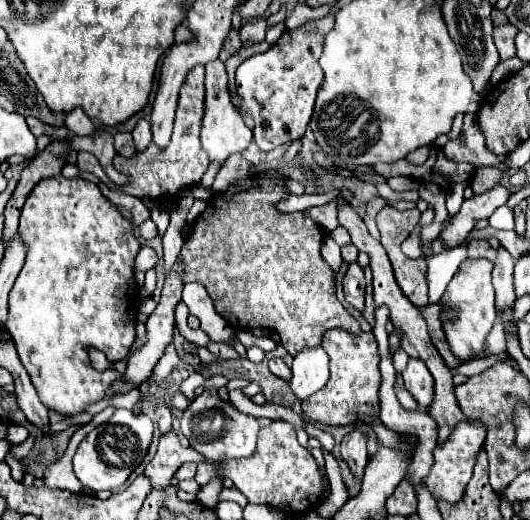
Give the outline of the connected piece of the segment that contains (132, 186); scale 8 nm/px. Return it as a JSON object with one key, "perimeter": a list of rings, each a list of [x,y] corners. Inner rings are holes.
{"perimeter":[[[196,65],[190,69],[190,73],[186,75],[186,81],[182,83],[180,87],[180,95],[178,95],[178,109],[176,109],[176,121],[174,121],[174,133],[172,133],[172,141],[168,145],[166,151],[158,151],[158,147],[154,147],[154,143],[142,151],[142,153],[136,153],[134,157],[126,159],[126,157],[120,157],[116,155],[114,157],[114,169],[120,171],[120,173],[126,173],[130,179],[126,185],[116,185],[108,179],[108,175],[104,173],[100,161],[92,155],[92,153],[86,153],[86,151],[80,151],[78,153],[78,159],[76,159],[76,167],[80,171],[90,171],[94,173],[96,177],[102,179],[102,183],[106,183],[110,189],[120,189],[128,195],[134,195],[134,197],[142,197],[142,195],[148,195],[148,197],[164,197],[164,195],[176,195],[178,191],[182,191],[184,187],[188,185],[194,185],[202,179],[202,175],[206,173],[208,169],[208,155],[200,143],[200,123],[202,123],[202,103],[204,103],[204,65]]]}

